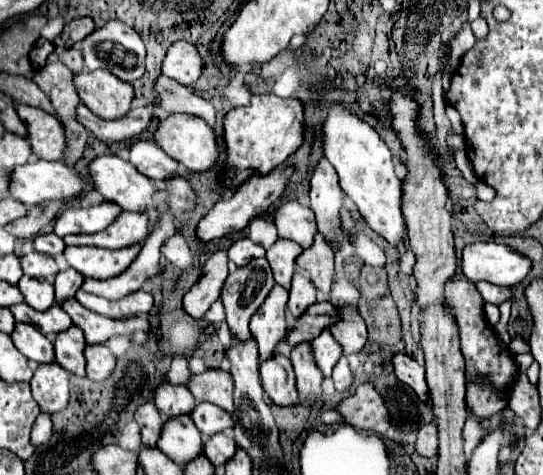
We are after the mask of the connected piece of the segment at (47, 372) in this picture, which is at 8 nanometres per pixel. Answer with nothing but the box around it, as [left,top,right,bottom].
[31,363,69,413]

